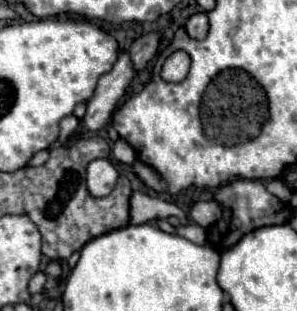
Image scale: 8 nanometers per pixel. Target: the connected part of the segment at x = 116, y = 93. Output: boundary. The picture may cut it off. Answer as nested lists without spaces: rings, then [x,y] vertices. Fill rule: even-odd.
[[[121,50],[113,70],[99,78],[95,94],[87,102],[87,114],[83,122],[88,131],[97,132],[109,122],[113,110],[117,108],[117,102],[123,98],[125,88],[129,86],[133,76],[135,76],[135,68],[131,56],[127,50]]]

